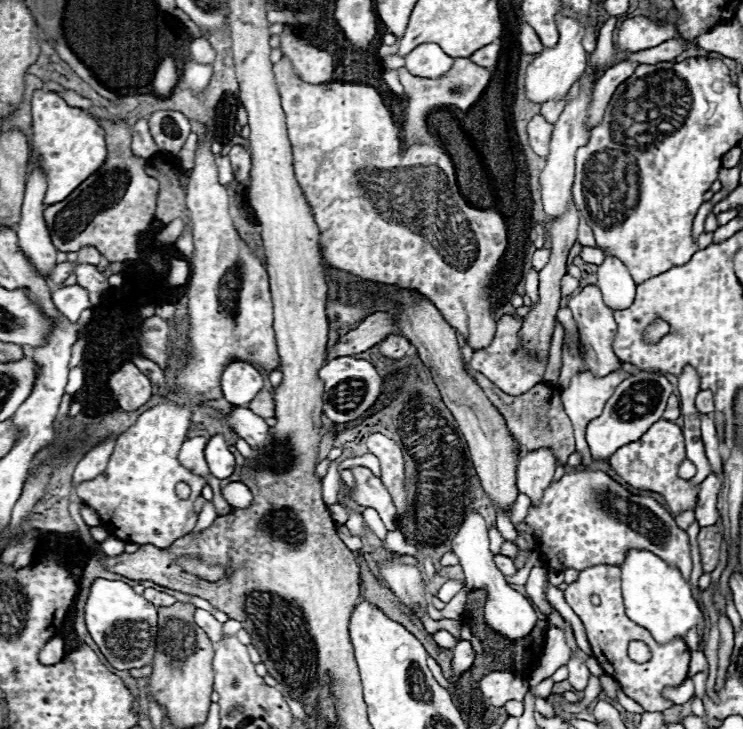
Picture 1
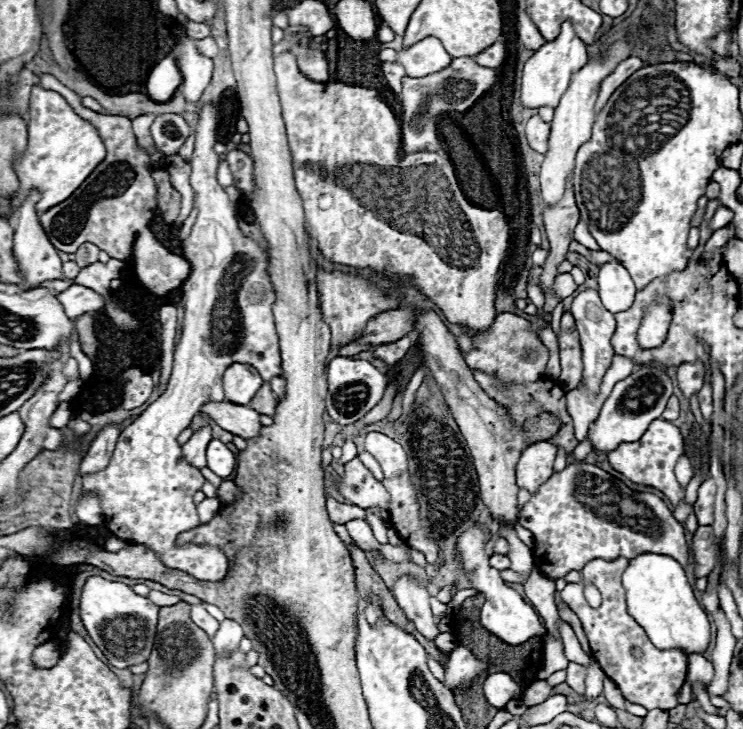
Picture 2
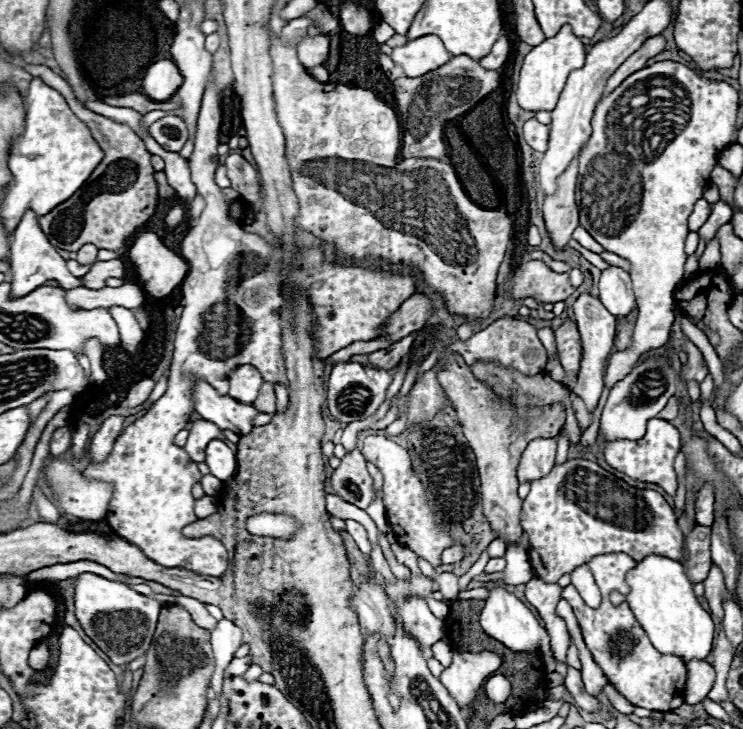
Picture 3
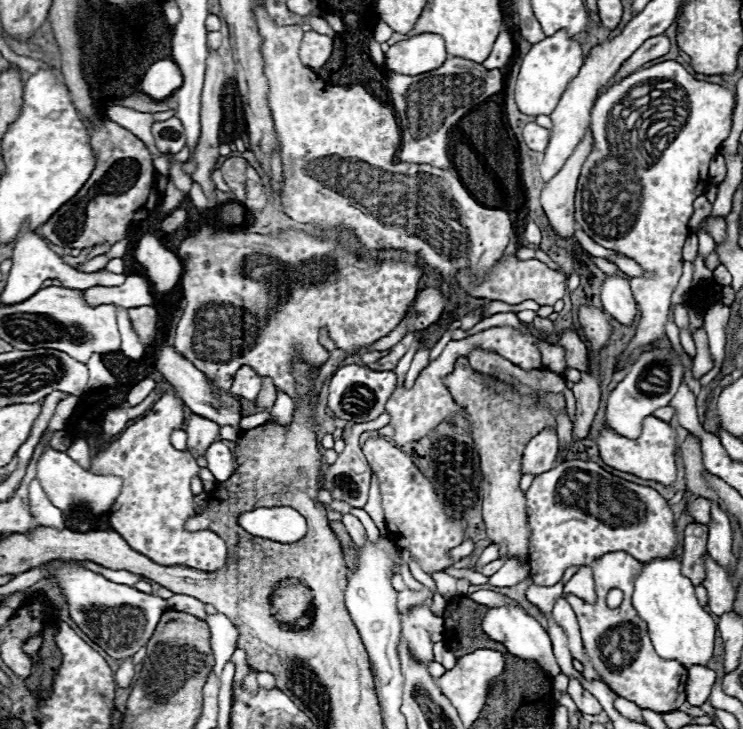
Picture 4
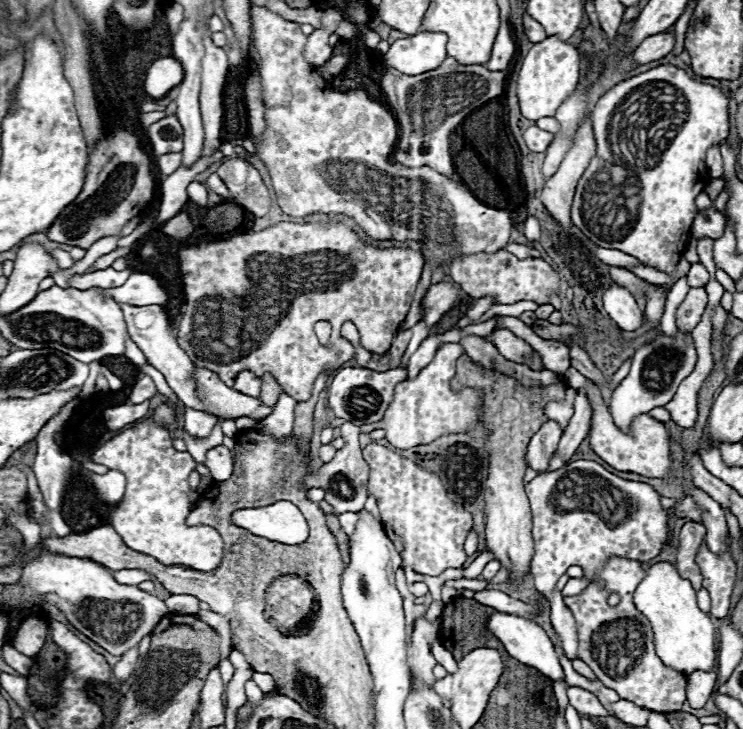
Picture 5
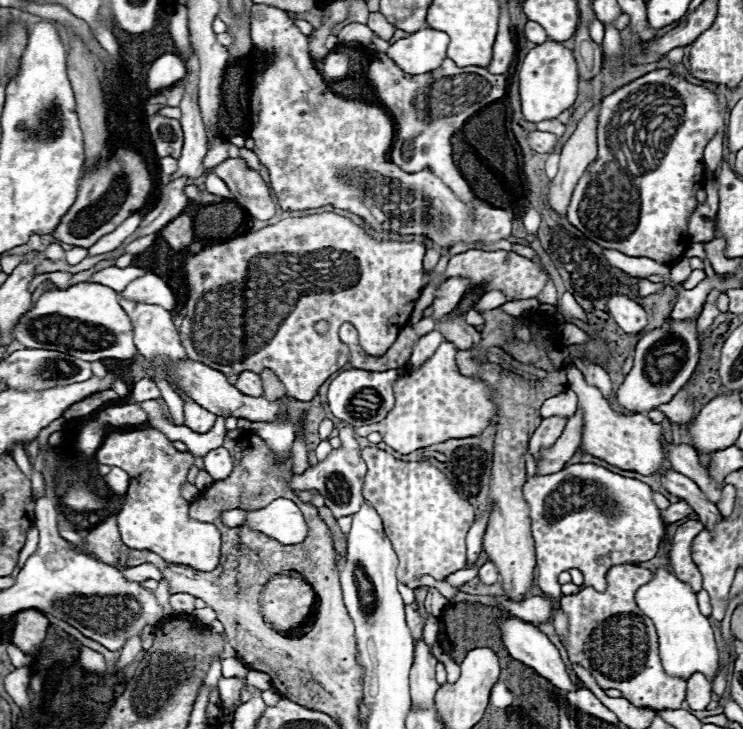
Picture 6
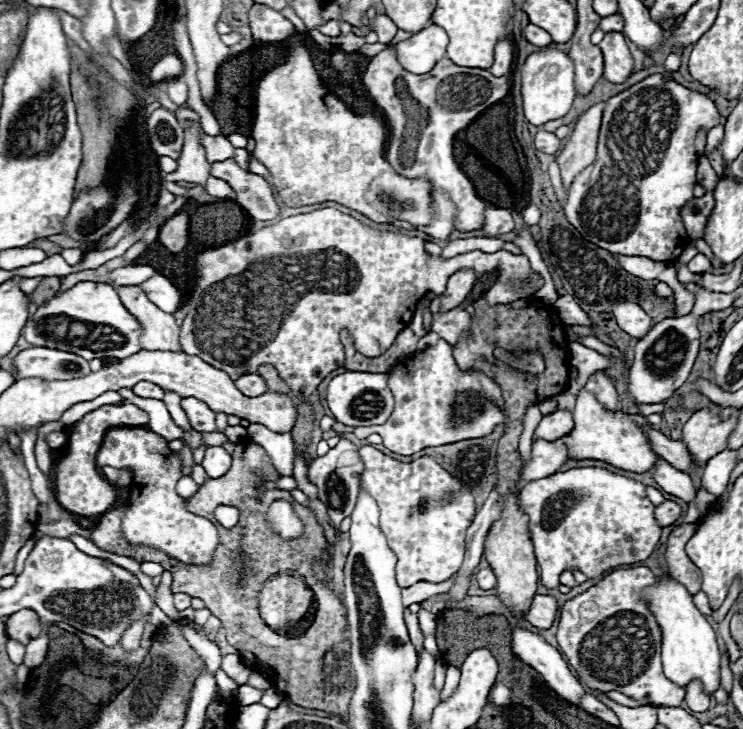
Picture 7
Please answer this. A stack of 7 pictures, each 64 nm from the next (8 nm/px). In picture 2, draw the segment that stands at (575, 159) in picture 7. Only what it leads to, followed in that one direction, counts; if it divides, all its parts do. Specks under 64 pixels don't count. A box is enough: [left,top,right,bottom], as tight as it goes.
[540,182,580,314]

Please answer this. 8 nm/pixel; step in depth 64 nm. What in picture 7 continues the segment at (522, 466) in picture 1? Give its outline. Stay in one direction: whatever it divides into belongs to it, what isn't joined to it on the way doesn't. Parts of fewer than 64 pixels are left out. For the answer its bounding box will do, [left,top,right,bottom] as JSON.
[532,410,574,442]

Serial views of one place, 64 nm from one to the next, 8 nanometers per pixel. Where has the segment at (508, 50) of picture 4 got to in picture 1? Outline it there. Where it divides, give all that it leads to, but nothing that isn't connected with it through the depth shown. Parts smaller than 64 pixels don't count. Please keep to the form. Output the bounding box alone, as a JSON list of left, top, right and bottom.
[470,40,500,68]

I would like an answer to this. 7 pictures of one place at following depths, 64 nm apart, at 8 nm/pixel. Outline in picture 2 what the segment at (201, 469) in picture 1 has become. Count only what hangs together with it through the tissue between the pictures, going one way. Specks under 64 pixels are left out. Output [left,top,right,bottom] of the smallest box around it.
[182,426,212,470]

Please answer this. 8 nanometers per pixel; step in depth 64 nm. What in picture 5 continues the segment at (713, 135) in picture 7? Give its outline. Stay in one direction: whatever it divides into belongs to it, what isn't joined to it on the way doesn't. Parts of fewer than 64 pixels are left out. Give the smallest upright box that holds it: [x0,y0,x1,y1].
[708,146,724,178]

